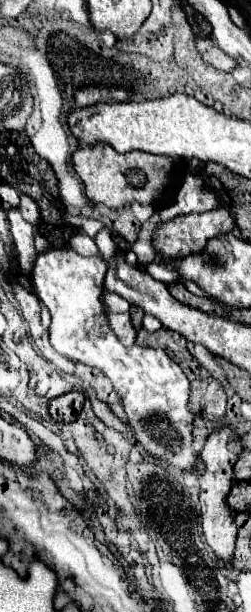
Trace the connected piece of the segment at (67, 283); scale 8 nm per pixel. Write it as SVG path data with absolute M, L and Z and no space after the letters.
M48 249L38 255L32 269L32 285L50 311L50 345L90 367L98 367L112 381L114 391L122 399L128 425L136 441L160 463L170 463L180 471L204 473L204 465L192 447L194 413L190 413L188 397L190 385L182 369L164 353L154 347L124 347L108 325L108 315L102 305L106 261L102 257L84 257L66 249Z

